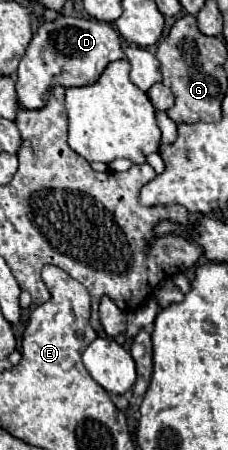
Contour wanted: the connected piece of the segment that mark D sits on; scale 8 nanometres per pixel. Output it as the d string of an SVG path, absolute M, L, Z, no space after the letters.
M61 16L55 22L43 22L33 34L27 54L23 56L17 70L17 104L25 110L39 110L47 102L51 86L61 84L63 88L69 88L93 84L105 66L119 58L125 58L125 54L121 50L119 34L111 24L75 16Z

